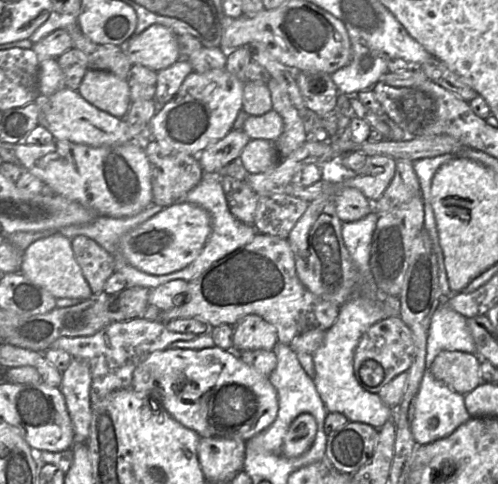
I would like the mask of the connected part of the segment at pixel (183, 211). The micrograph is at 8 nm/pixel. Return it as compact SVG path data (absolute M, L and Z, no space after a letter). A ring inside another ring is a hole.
M174 203L132 229L120 241L120 251L136 269L150 275L166 275L191 264L201 253L212 230L209 213L188 203Z

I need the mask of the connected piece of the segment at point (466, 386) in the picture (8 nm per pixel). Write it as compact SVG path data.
M444 350L438 353L430 371L455 392L467 394L482 382L480 364L481 359L476 354Z

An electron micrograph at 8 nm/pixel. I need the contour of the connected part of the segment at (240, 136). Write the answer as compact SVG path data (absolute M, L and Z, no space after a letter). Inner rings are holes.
M231 130L224 138L208 146L197 157L205 175L221 175L221 170L240 156L250 140L243 130Z

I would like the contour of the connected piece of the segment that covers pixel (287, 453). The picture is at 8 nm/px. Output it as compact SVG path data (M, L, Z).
M311 414L298 415L284 437L280 453L287 458L295 458L305 453L315 440L317 425Z

